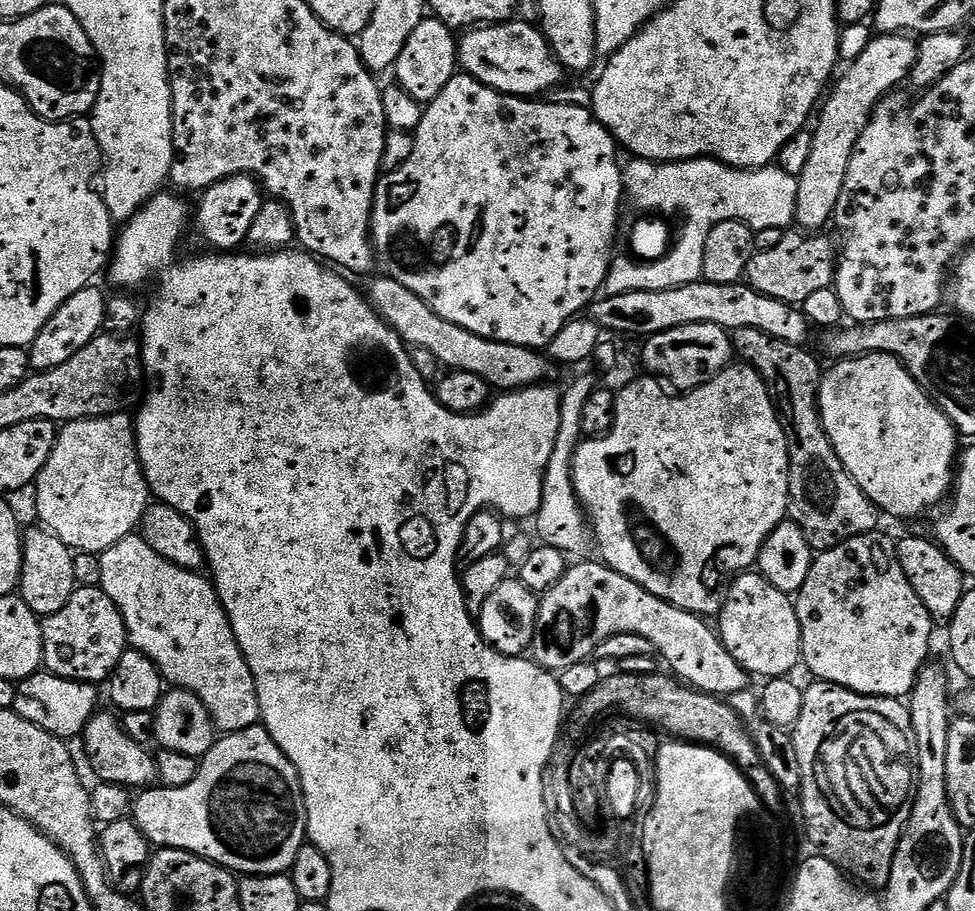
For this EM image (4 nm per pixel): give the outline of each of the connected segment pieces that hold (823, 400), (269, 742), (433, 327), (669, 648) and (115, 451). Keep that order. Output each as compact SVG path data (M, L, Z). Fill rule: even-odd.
M875 352L869 356L858 356L851 360L838 360L831 365L833 368L823 373L820 382L820 420L824 424L826 434L842 462L842 466L850 474L850 478L860 487L870 498L870 502L880 509L885 517L897 516L900 520L912 520L915 516L920 516L923 512L928 512L931 508L936 508L940 503L949 499L954 488L954 473L958 468L958 448L956 452L956 440L958 433L950 422L950 418L938 407L936 401L920 387L916 381L904 369L904 363L897 356L891 356L885 352Z
M260 724L221 735L216 745L200 760L194 782L186 782L186 786L177 788L153 786L143 789L135 797L132 816L142 834L146 834L157 849L177 848L192 852L203 860L244 876L287 873L298 858L298 850L302 850L308 840L308 811L304 805L300 771L268 729Z
M377 275L375 277L377 280L372 284L370 303L380 315L381 320L383 320L385 324L389 324L391 328L398 333L405 345L411 346L413 349L415 349L414 347L421 348L422 351L429 352L432 356L437 356L437 358L448 367L445 369L478 374L478 378L482 378L493 389L500 388L496 390L535 388L543 385L545 381L547 381L544 379L551 374L552 368L554 369L553 361L549 359L543 351L535 348L514 346L513 344L503 344L497 340L487 340L486 338L482 338L470 330L458 326L455 319L441 314L437 309L431 308L426 302L422 302L422 298L418 298L415 287L408 285L407 288L402 281L395 280L392 276L379 276L380 275Z
M588 562L573 563L563 578L539 597L536 637L532 639L530 656L540 667L558 674L589 659L606 638L638 634L652 644L659 659L663 663L665 660L683 683L700 692L732 698L728 696L738 695L747 686L750 674L724 649L717 629L713 625L711 628L707 619L650 594L603 562L584 563Z
M119 414L65 423L59 429L54 450L40 472L40 508L48 515L47 527L81 553L99 554L110 550L110 546L122 542L143 525L144 515L149 510L150 489L138 455L137 425L130 416Z

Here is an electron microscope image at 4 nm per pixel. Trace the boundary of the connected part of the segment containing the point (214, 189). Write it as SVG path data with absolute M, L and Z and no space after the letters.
M238 174L205 189L199 200L196 228L200 231L201 238L212 247L209 249L220 254L232 254L249 243L250 228L266 201L266 189L255 176Z

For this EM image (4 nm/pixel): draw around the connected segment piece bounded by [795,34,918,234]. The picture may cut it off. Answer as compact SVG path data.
M876 34L873 37L857 54L856 61L844 73L839 73L819 109L816 128L814 124L812 132L810 158L806 161L806 170L802 170L797 182L795 223L805 233L816 234L827 229L824 228L827 224L829 227L834 210L838 206L838 194L842 194L842 182L846 182L846 166L850 166L854 146L858 146L862 130L866 130L880 101L893 90L899 89L896 87L911 77L912 67L916 65L918 44L911 35Z

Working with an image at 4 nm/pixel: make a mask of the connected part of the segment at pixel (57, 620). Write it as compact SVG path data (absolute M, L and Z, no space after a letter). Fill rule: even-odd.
M80 586L73 592L70 602L62 606L42 624L44 630L44 663L47 671L62 678L81 680L97 686L111 681L112 672L124 652L130 647L128 626L119 606L110 594L99 586Z

